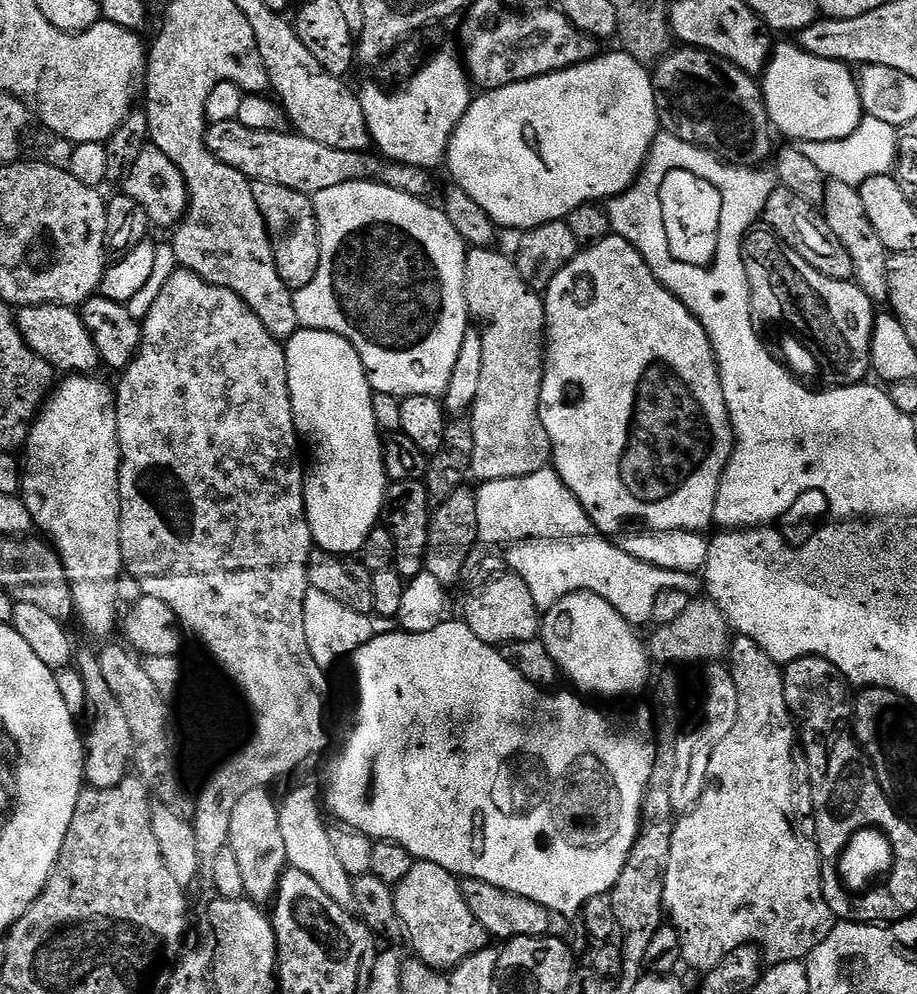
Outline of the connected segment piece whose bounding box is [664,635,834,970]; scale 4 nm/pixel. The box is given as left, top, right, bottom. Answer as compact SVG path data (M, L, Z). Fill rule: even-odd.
M737 635L732 641L730 671L738 686L739 722L735 728L730 730L730 734L726 738L722 738L721 745L715 747L714 755L710 760L708 784L702 790L702 798L698 798L698 802L690 812L683 813L677 819L670 846L670 862L664 879L664 910L670 917L671 927L676 928L680 935L680 954L683 963L685 965L688 963L692 968L700 968L699 970L718 966L730 950L743 944L759 946L763 955L767 959L769 956L769 961L772 962L803 961L812 955L814 949L830 935L834 927L832 907L828 904L828 899L824 897L822 861L820 852L816 849L816 841L811 835L803 836L796 829L796 820L792 817L792 747L797 747L798 732L794 727L792 713L788 711L784 693L785 673L782 671L781 665L775 664L772 656L766 654L766 650L762 650L762 646L758 646L758 642L741 635Z

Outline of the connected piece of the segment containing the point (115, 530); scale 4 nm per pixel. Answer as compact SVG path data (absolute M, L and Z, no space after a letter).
M72 374L59 381L58 387L49 395L44 402L44 407L40 409L39 416L36 417L32 432L28 435L26 453L28 457L23 457L22 471L24 481L20 487L22 499L26 510L30 514L33 525L37 529L41 528L55 549L60 560L64 563L66 574L72 584L74 592L75 609L78 611L79 619L84 619L84 624L96 636L108 636L112 631L117 631L116 615L120 612L120 576L124 572L124 559L122 558L122 542L120 541L120 439L118 438L118 422L116 421L116 394L113 385L107 384L104 380L99 380L96 374Z

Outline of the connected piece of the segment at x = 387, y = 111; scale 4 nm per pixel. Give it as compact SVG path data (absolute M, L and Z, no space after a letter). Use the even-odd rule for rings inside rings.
M433 55L424 69L399 90L385 90L376 82L359 89L366 126L379 155L398 164L429 170L436 170L439 164L441 167L445 163L451 134L472 105L474 92L468 89L470 80L461 61L440 55Z

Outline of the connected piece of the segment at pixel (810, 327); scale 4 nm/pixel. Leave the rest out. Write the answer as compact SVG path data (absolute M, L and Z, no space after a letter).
M764 226L753 227L744 237L744 265L753 313L761 321L784 323L788 332L812 352L819 375L824 375L829 385L845 388L869 379L872 331L878 312L859 285L852 280L835 280L818 274L806 258L787 248Z

